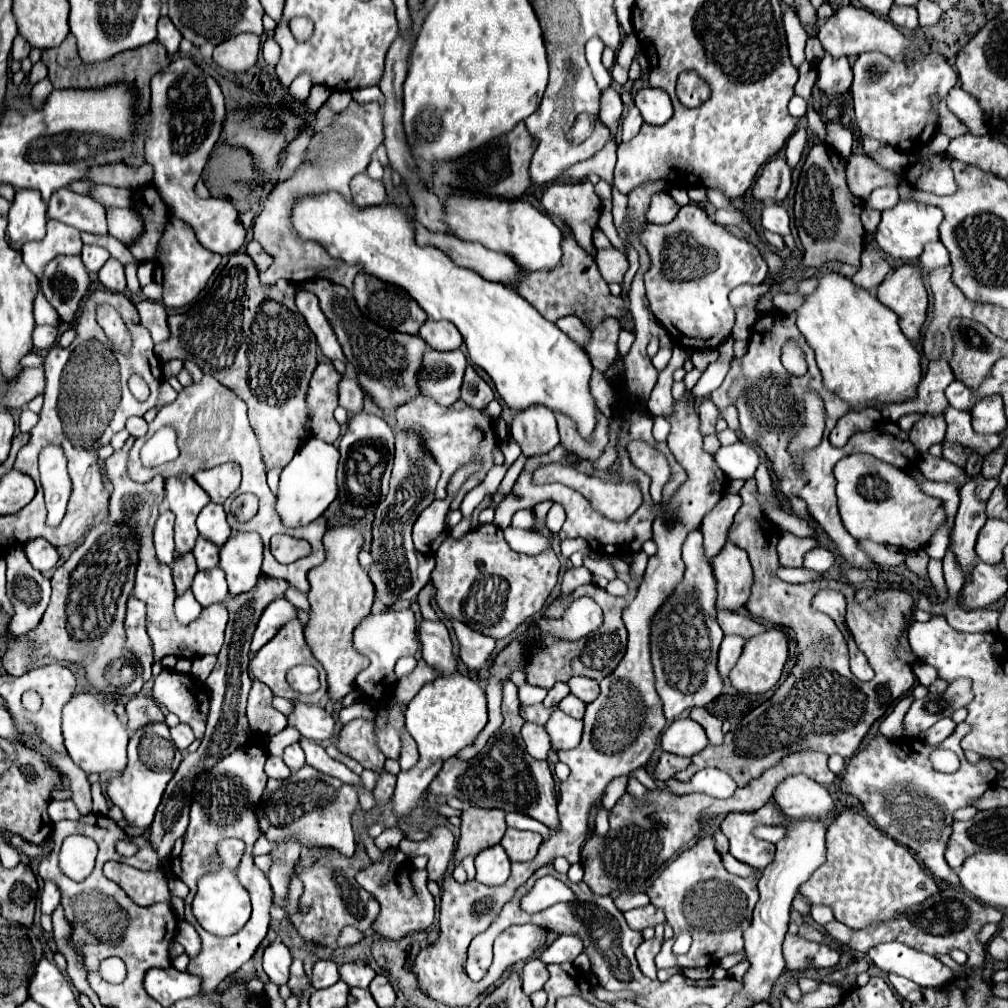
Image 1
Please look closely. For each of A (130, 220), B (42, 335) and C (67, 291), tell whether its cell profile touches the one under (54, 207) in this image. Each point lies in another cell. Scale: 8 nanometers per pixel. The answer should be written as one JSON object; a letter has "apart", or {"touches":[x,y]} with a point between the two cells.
{"A":{"touches":[106,220]},"B":"apart","C":"apart"}

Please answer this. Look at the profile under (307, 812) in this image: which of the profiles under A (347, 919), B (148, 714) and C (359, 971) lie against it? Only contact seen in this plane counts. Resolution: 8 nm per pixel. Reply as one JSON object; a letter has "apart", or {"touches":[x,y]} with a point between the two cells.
{"A":{"touches":[341,852]},"B":"apart","C":"apart"}

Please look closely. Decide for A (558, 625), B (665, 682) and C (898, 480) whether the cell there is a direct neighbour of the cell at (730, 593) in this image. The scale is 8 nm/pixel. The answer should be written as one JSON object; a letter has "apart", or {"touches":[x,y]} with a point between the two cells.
{"A":"apart","B":{"touches":[714,583]},"C":"apart"}

